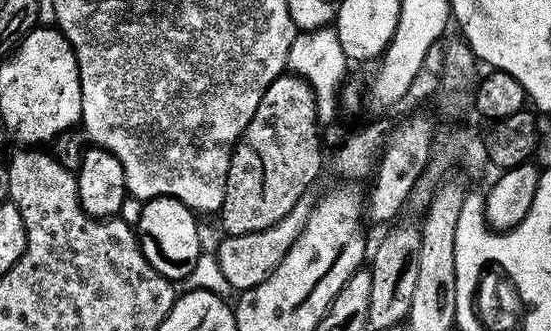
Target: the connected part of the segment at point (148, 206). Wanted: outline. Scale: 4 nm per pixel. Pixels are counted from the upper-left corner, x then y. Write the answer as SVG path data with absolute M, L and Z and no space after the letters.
M152 197L140 206L141 214L135 220L137 242L151 267L168 281L180 283L193 273L201 257L201 233L197 230L194 210L174 197Z

